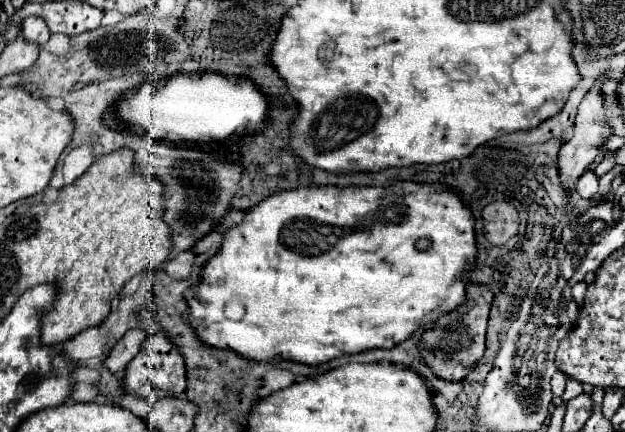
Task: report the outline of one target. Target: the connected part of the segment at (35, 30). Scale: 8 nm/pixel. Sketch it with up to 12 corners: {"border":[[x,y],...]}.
{"border":[[39,17],[23,21],[21,39],[45,45],[51,33]]}

